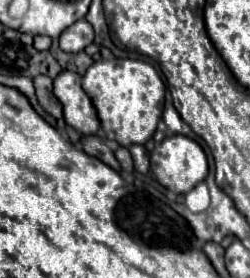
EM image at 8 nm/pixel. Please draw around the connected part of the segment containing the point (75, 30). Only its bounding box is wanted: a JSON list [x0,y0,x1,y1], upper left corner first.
[59,19,93,53]

